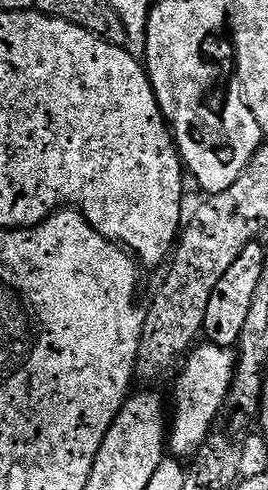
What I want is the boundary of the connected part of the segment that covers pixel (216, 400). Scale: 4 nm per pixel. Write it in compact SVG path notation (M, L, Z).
M199 344L182 363L183 371L175 382L175 410L173 406L169 418L169 450L176 459L190 459L207 439L207 433L211 431L211 425L215 423L215 417L231 387L236 361L236 355L230 349Z

